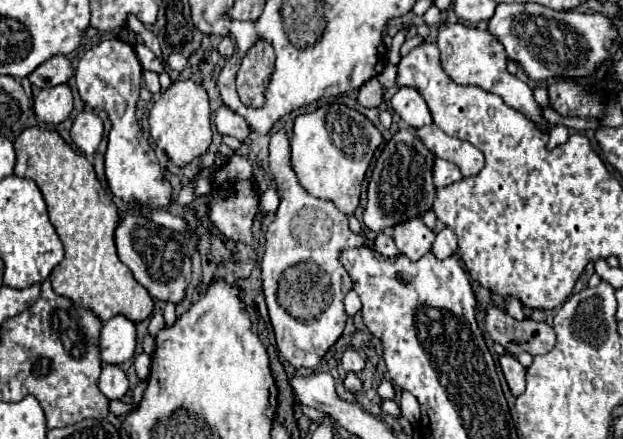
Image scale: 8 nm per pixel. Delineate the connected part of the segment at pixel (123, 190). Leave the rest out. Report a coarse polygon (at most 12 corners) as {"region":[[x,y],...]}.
{"region":[[118,39],[76,67],[82,101],[112,121],[116,197],[168,207],[170,183],[136,119],[142,67]]}

